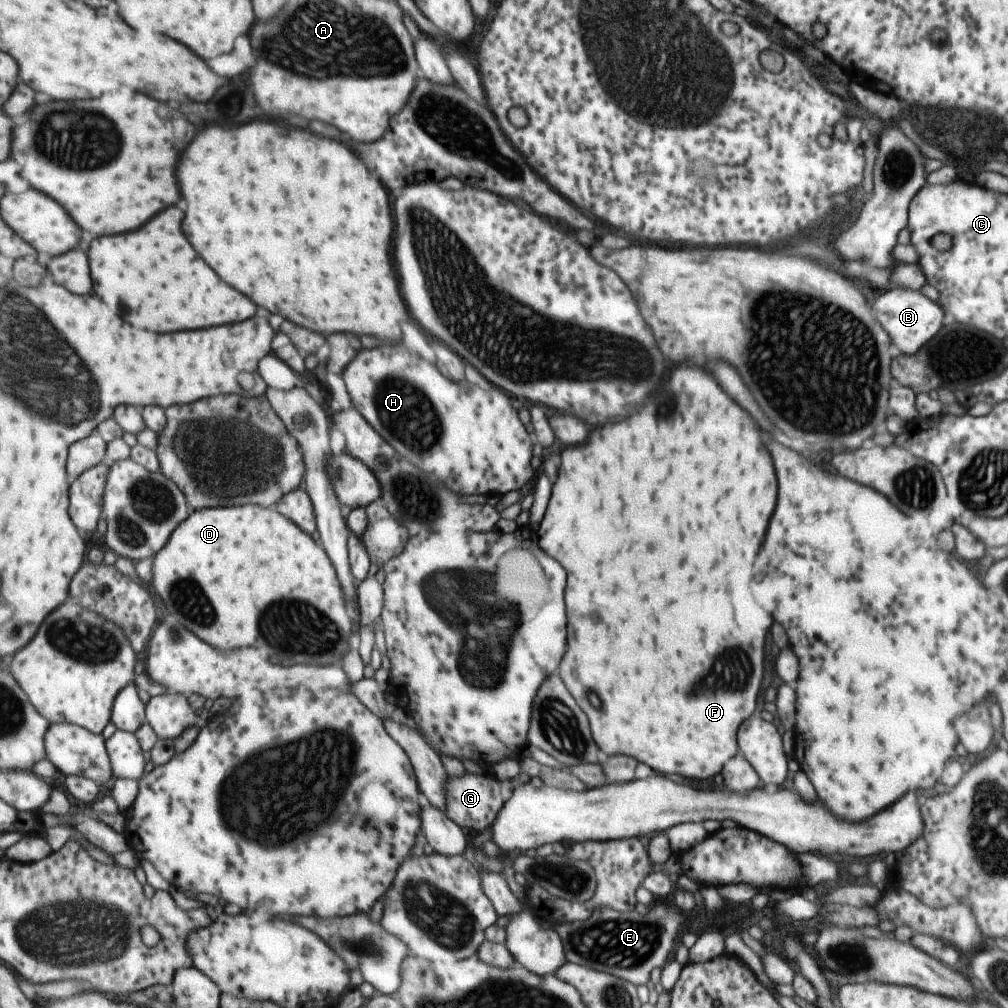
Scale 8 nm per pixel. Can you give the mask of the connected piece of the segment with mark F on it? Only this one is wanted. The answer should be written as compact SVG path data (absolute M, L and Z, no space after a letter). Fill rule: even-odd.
M677 366L665 384L671 386L663 386L657 394L653 394L647 400L647 406L639 414L633 414L633 418L595 428L585 444L565 448L565 452L561 450L557 482L551 488L545 516L539 523L537 544L541 550L553 556L563 570L567 570L567 642L571 642L571 650L567 650L567 658L563 658L559 664L559 678L577 706L585 712L593 742L607 756L625 754L647 764L657 774L675 774L687 782L709 780L722 772L723 766L737 756L738 729L757 708L757 696L765 670L765 638L773 620L767 612L761 614L761 610L753 610L755 602L747 584L751 580L753 558L761 548L767 522L775 508L777 490L771 458L759 440L753 420L719 390L709 374L697 366ZM699 574L709 574L713 582L695 582L697 590L689 590L689 582Z

